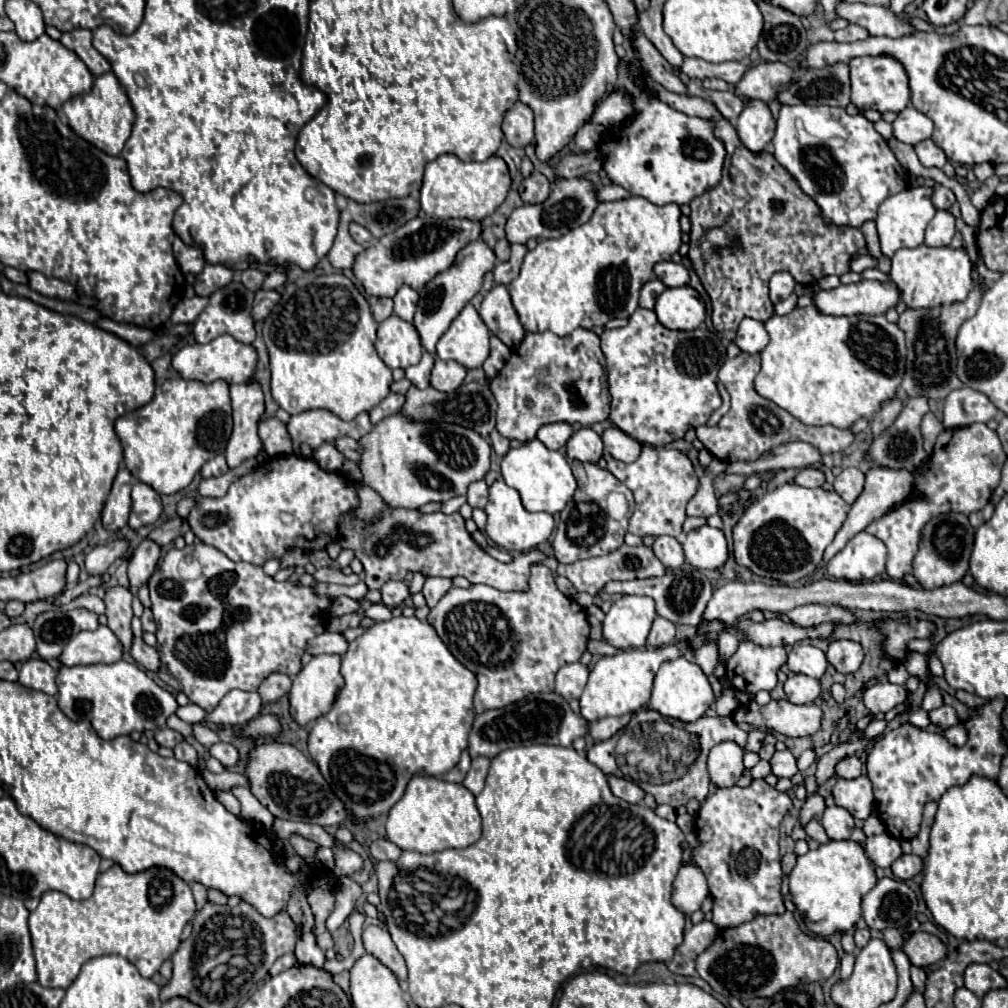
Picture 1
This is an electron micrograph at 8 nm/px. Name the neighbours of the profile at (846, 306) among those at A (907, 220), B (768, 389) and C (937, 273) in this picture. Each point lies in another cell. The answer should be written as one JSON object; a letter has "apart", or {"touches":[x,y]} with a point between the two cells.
{"A":"apart","B":{"touches":[845,315]},"C":{"touches":[897,287]}}

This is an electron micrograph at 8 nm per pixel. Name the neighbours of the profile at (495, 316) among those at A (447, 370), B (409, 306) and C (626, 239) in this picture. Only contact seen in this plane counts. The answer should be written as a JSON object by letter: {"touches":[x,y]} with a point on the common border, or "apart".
{"A":"apart","B":"apart","C":{"touches":[515,309]}}

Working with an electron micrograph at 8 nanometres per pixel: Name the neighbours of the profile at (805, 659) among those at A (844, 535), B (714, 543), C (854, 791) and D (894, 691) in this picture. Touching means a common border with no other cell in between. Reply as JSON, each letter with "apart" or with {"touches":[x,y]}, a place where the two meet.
{"A":"apart","B":"apart","C":"apart","D":"apart"}

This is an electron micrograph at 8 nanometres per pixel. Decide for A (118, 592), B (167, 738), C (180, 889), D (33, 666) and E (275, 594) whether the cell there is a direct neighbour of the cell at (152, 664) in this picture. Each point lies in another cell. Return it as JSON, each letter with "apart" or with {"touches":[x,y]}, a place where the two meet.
{"A":{"touches":[132,635]},"B":"apart","C":"apart","D":"apart","E":{"touches":[159,659]}}

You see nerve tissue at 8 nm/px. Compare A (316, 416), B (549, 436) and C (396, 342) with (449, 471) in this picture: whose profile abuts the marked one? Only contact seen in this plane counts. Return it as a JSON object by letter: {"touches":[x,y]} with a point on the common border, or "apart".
{"A":{"touches":[366,433]},"B":"apart","C":"apart"}

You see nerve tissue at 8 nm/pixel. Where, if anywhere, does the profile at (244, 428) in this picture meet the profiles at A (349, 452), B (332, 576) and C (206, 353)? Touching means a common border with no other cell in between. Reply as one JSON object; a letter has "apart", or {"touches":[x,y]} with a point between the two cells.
{"A":"apart","B":"apart","C":{"touches":[241,382]}}

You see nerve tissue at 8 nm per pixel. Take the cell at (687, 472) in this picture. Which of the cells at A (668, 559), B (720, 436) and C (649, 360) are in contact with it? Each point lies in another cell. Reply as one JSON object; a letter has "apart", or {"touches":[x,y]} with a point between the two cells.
{"A":{"touches":[668,535]},"B":"apart","C":{"touches":[654,445]}}

